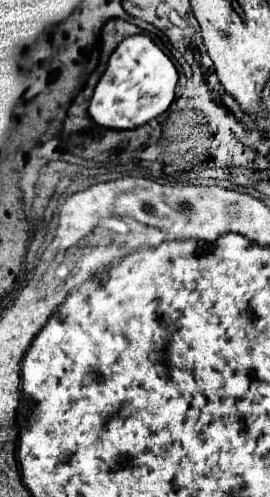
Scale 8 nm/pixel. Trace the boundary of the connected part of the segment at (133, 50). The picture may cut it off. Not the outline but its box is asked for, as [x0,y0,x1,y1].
[91,35,177,129]

